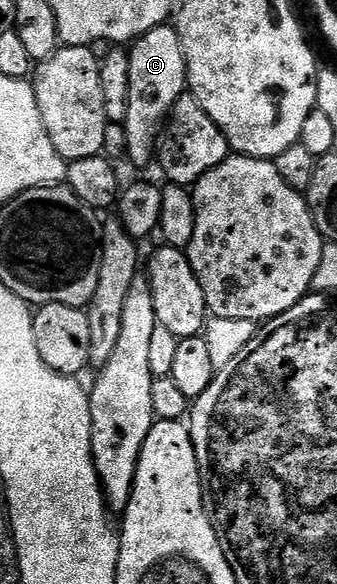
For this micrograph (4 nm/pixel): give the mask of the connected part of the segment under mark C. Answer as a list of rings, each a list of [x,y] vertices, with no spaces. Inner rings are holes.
[[[171,24],[159,26],[136,39],[129,53],[131,94],[123,129],[130,160],[143,168],[154,161],[167,117],[174,109],[176,100],[188,87],[187,58],[179,31]]]

